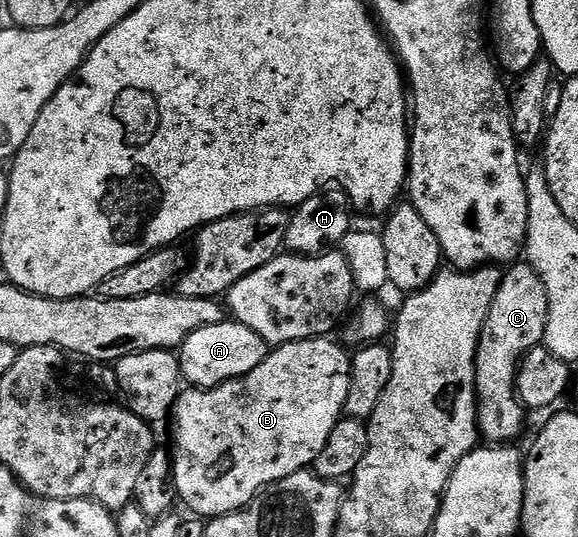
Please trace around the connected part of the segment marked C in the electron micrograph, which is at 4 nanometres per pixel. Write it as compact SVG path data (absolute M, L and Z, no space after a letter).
M516 261L503 271L503 279L499 283L497 293L493 297L493 305L487 314L483 332L475 354L475 406L479 434L484 440L495 445L507 445L523 431L523 414L525 408L519 402L519 393L515 389L517 368L524 355L543 343L549 313L549 297L545 293L545 285L541 277L526 261Z

